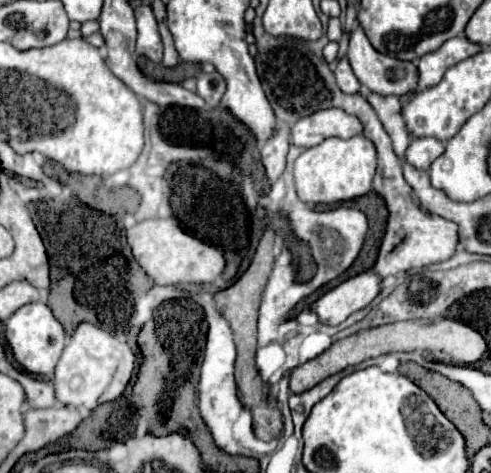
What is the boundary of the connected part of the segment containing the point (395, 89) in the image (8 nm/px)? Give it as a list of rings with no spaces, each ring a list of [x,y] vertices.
[[[358,25],[352,33],[350,33],[350,45],[348,45],[348,61],[352,65],[352,71],[356,73],[356,77],[362,81],[362,85],[374,93],[382,93],[382,95],[406,95],[412,93],[416,89],[418,83],[418,71],[414,67],[414,63],[408,61],[398,61],[394,57],[386,57],[382,53],[378,53],[366,33],[362,31],[362,27]]]

